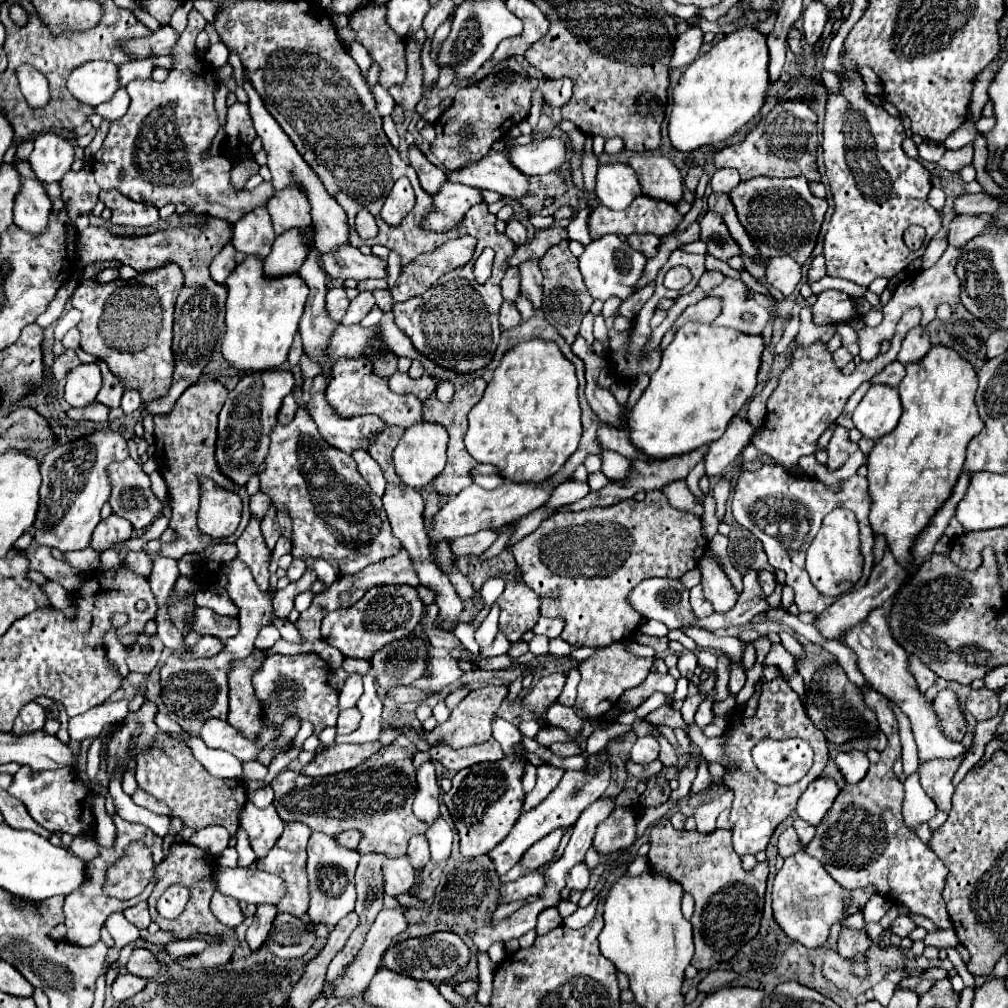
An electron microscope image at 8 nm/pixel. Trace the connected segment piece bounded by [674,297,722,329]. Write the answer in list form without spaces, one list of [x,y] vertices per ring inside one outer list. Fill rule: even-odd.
[[[704,297],[702,301],[686,307],[686,309],[682,311],[682,315],[676,319],[674,327],[680,329],[680,327],[682,327],[684,323],[688,323],[688,321],[712,323],[714,317],[720,315],[720,309],[722,309],[722,305],[720,305],[720,299],[718,299],[718,297]]]

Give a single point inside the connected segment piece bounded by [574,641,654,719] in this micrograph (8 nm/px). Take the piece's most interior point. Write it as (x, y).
(605, 676)

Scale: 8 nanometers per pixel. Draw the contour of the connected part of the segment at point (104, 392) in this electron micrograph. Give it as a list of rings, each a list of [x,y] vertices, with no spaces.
[[[98,361],[98,365],[102,369],[104,383],[102,383],[102,389],[98,391],[96,399],[100,403],[104,403],[106,407],[118,407],[120,405],[120,397],[124,393],[124,385],[122,385],[122,381],[116,375],[110,373],[110,369],[108,369],[108,365],[104,361]]]

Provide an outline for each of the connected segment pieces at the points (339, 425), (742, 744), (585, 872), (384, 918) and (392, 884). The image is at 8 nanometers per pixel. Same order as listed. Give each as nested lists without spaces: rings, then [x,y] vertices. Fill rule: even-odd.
[[[322,393],[312,395],[306,409],[316,421],[320,435],[332,447],[348,455],[354,453],[356,449],[368,451],[368,445],[372,445],[376,433],[380,433],[380,429],[386,429],[386,421],[380,421],[380,417],[372,417],[372,415],[360,415],[352,419],[338,417],[332,411],[332,407],[326,403]]]
[[[778,677],[770,683],[764,683],[762,687],[762,695],[758,701],[758,709],[754,713],[754,717],[742,717],[740,713],[730,715],[728,727],[724,731],[726,739],[724,739],[724,755],[726,755],[726,773],[724,773],[724,783],[728,787],[732,787],[734,791],[734,803],[732,803],[732,811],[730,811],[730,823],[732,823],[732,843],[738,855],[744,853],[752,853],[756,855],[758,851],[766,849],[772,833],[776,831],[776,827],[792,815],[792,811],[796,809],[796,801],[800,799],[800,795],[804,793],[804,789],[822,775],[828,759],[830,759],[830,751],[828,751],[828,743],[824,733],[820,733],[820,729],[816,729],[812,725],[812,721],[808,719],[808,715],[804,713],[798,695],[788,687],[786,679]],[[762,737],[774,737],[778,741],[784,739],[792,739],[792,737],[800,737],[806,739],[812,749],[814,749],[814,767],[812,773],[808,773],[806,777],[802,777],[796,785],[788,785],[788,787],[780,787],[772,781],[768,781],[764,775],[758,773],[758,769],[754,767],[754,761],[750,751],[756,743],[762,741]]]
[[[582,861],[580,865],[574,865],[574,867],[568,871],[566,887],[568,889],[586,889],[586,887],[588,887],[588,879],[590,879],[590,869],[588,869],[588,865]]]
[[[398,905],[396,909],[382,909],[374,925],[370,927],[366,943],[362,945],[356,961],[336,981],[336,991],[334,991],[336,997],[348,999],[350,995],[358,995],[370,985],[376,969],[380,967],[384,951],[388,949],[392,939],[408,927],[406,913],[408,913],[406,905]]]
[[[408,855],[386,859],[382,877],[384,877],[384,891],[392,897],[406,893],[416,883],[416,871],[412,869]]]

